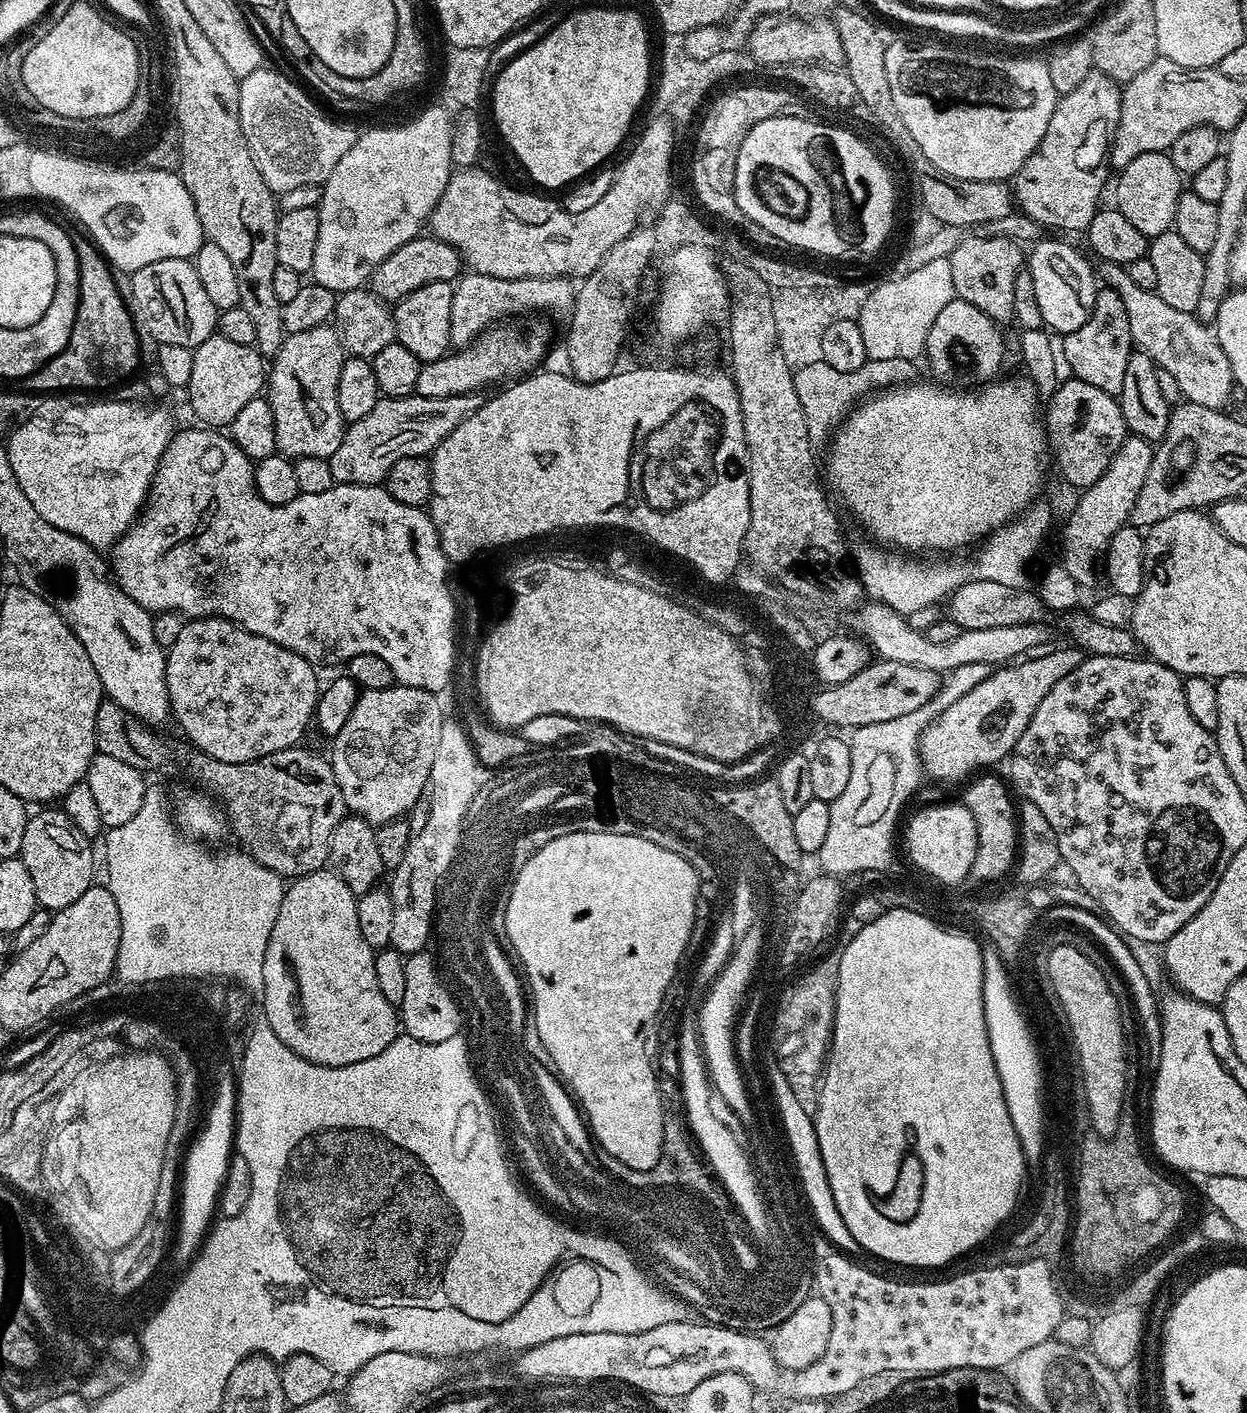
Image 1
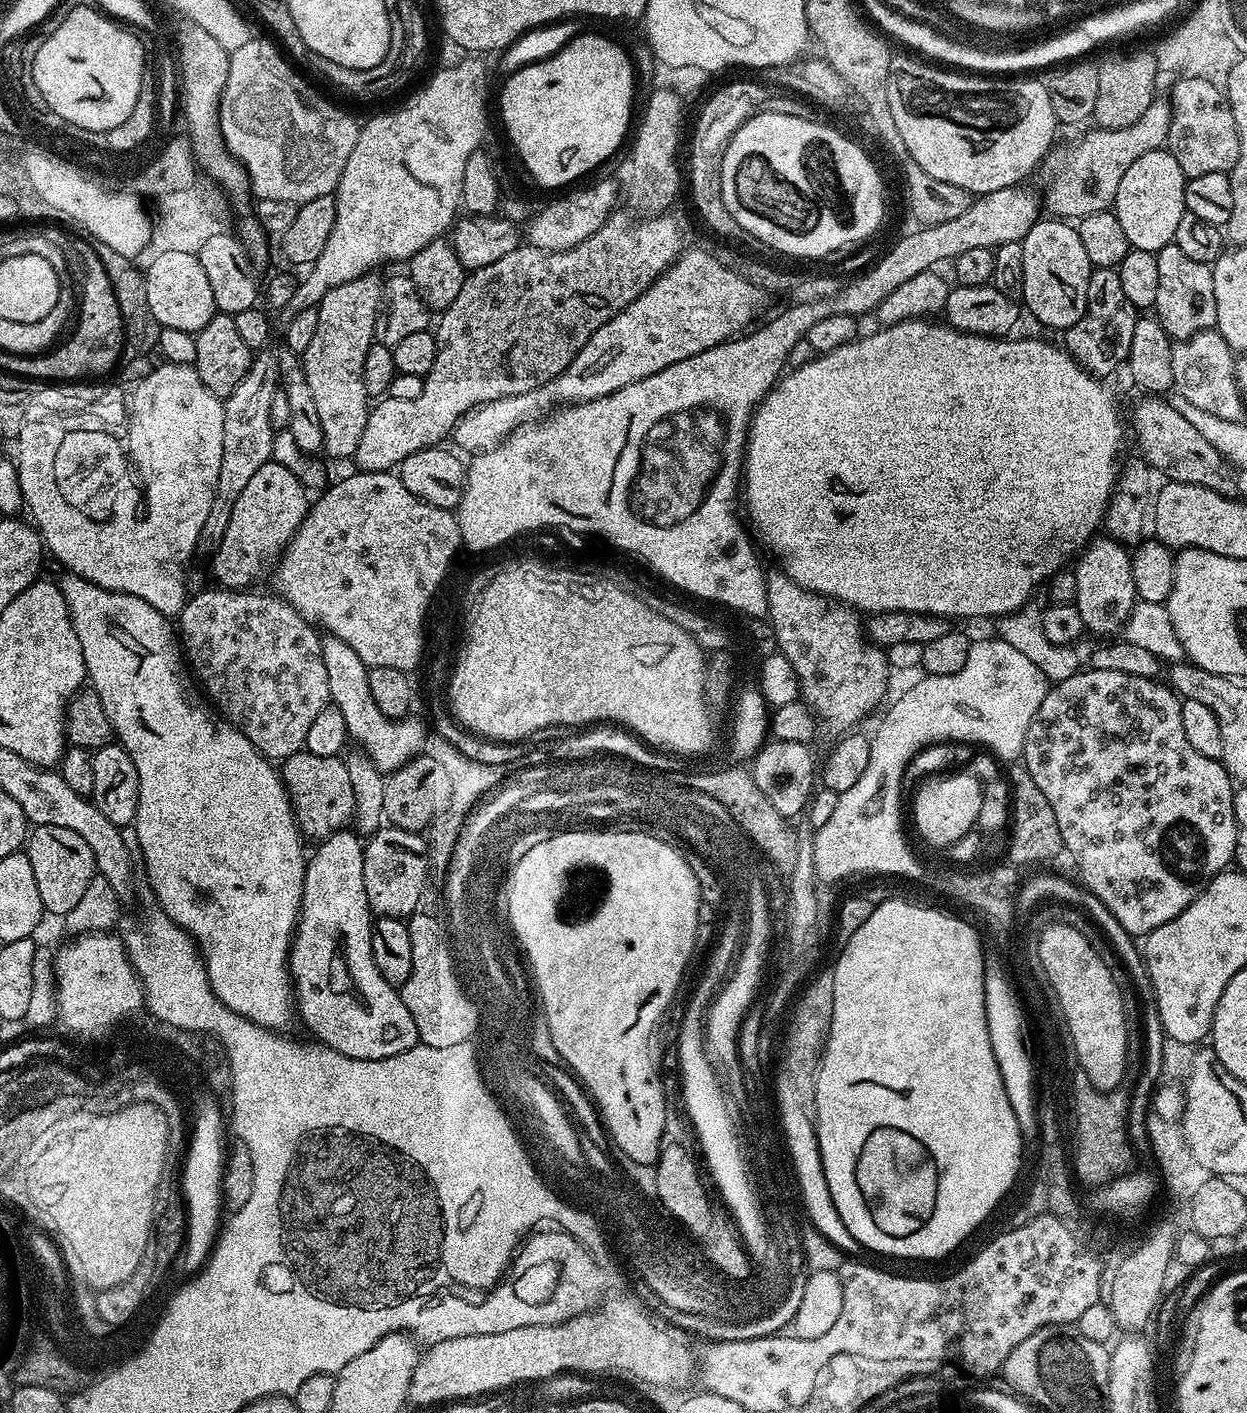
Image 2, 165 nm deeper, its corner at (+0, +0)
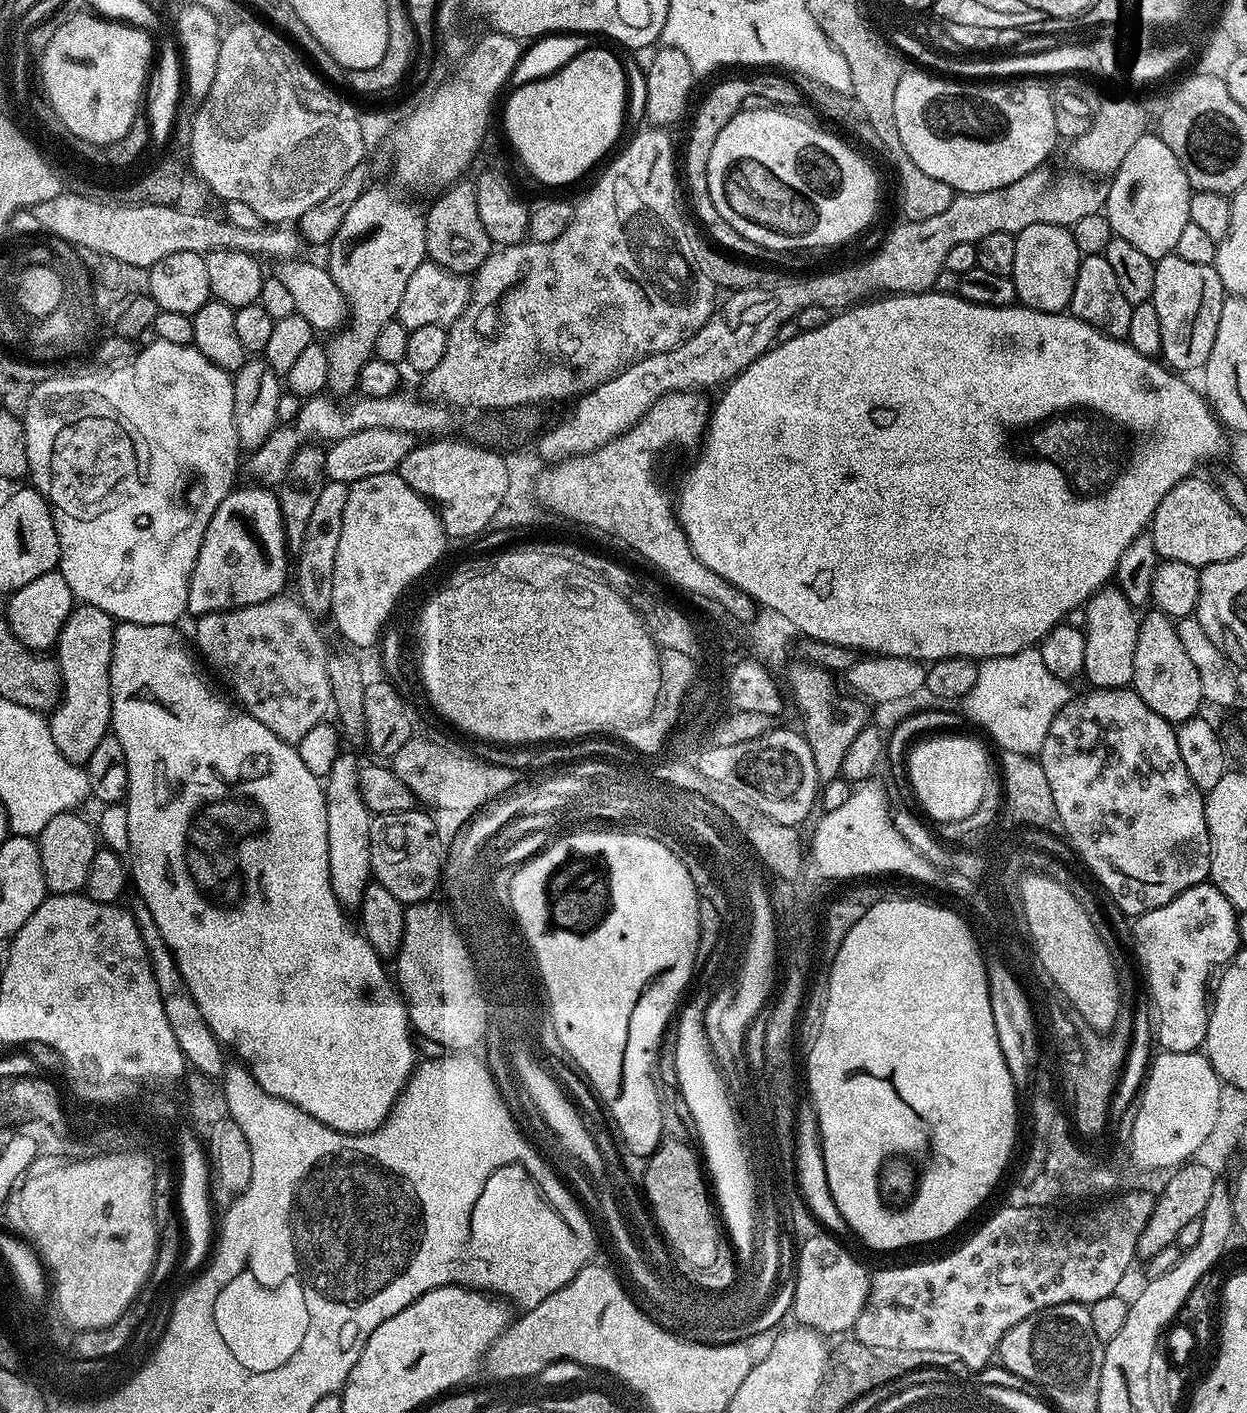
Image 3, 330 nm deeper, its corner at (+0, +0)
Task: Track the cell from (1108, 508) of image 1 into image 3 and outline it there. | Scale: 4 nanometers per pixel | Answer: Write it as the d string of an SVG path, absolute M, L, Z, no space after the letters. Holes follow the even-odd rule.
M1105 586L1088 600L1082 615L1086 625L1086 666L1083 675L1088 676L1089 685L1092 688L1129 687L1134 674L1134 646L1138 646L1141 621L1137 605L1131 604L1120 588Z

